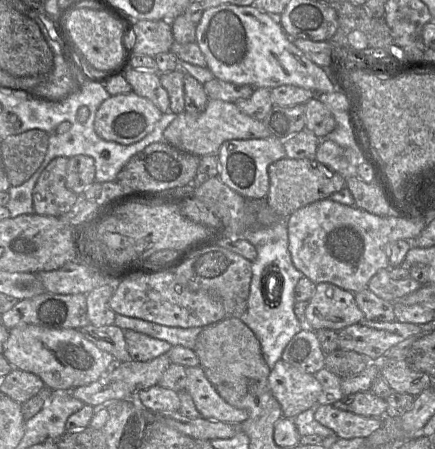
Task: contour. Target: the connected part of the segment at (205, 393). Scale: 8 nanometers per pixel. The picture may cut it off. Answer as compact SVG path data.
M201 366L187 367L186 391L191 395L200 415L213 421L242 424L248 413L227 403L216 391Z

